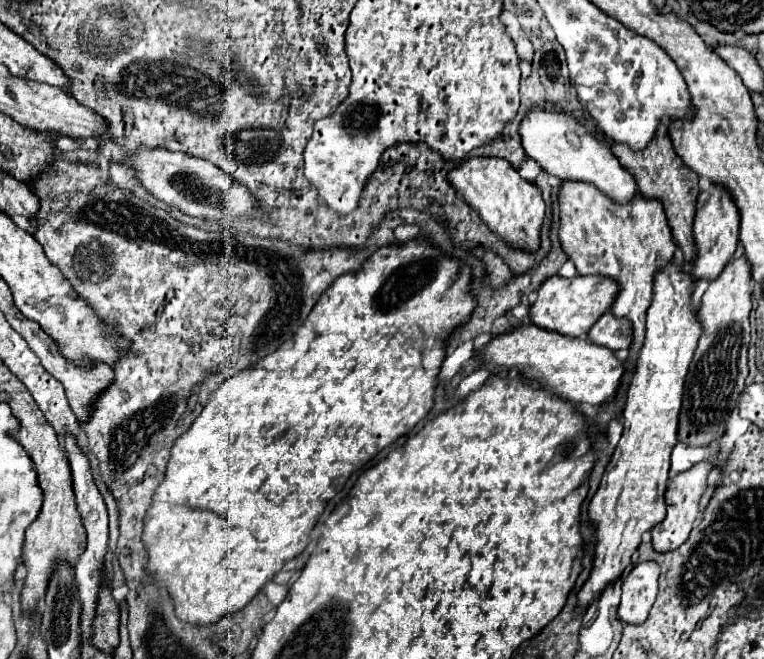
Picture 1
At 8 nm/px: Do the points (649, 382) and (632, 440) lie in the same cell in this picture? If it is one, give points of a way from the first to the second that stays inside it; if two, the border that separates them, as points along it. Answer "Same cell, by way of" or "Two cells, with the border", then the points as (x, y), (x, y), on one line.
Same cell, by way of (651, 411)

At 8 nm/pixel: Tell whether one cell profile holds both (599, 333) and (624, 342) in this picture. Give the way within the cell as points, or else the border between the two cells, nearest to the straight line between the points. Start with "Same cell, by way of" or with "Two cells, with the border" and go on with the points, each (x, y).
Same cell, by way of (611, 340)

